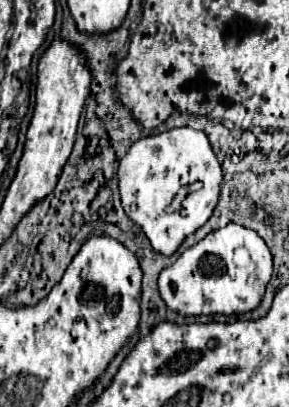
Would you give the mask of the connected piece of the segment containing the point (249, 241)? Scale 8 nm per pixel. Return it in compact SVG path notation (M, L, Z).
M239 224L209 232L201 242L187 248L159 274L159 292L167 308L181 316L237 316L255 310L271 280L273 256L265 240Z

